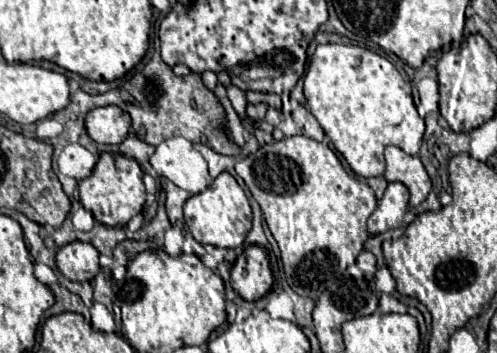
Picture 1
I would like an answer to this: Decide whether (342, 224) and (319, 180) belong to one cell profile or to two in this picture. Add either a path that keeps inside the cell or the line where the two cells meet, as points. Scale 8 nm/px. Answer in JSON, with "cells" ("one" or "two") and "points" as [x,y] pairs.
{"cells":"one","points":[[334,199]]}

